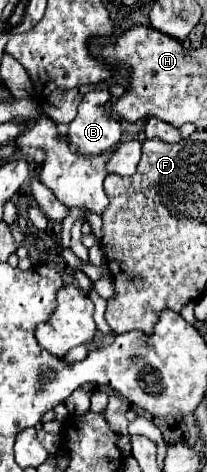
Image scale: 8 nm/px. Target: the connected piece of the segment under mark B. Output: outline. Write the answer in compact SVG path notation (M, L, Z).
M108 90L88 92L76 118L68 124L68 142L76 148L78 156L100 156L120 144L120 122L108 112Z

